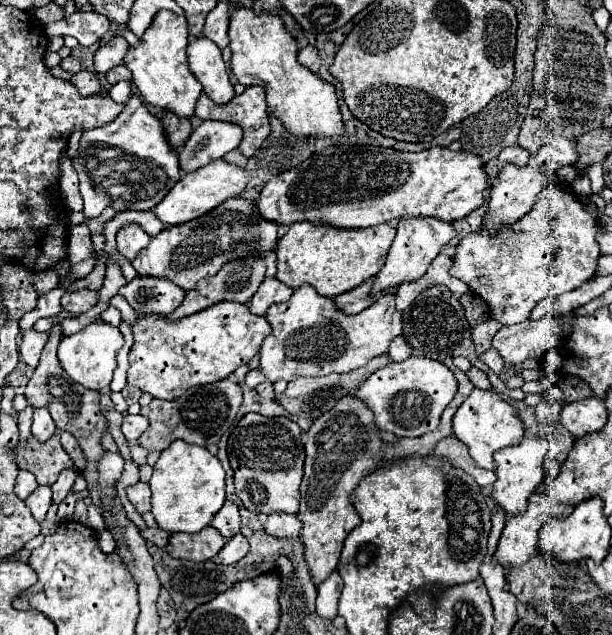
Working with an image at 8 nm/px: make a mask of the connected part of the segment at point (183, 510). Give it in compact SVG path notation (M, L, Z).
M181 439L173 441L165 451L161 451L159 461L153 467L153 477L149 481L153 491L153 517L159 529L169 533L195 533L211 523L215 513L225 503L225 471L215 455L205 447L185 443Z

